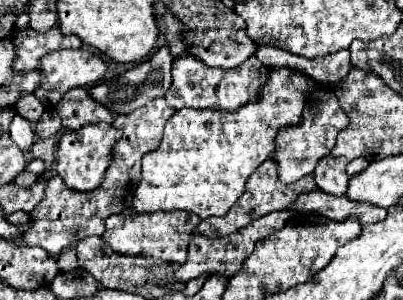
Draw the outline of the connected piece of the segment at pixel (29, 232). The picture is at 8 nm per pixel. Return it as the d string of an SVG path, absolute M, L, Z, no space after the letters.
M160 97L160 99L150 101L144 107L136 109L130 115L122 115L118 127L122 129L124 135L114 147L114 159L106 171L104 183L94 191L80 193L80 191L72 191L72 189L64 187L64 181L60 177L48 179L46 189L44 189L44 199L28 213L30 227L18 225L18 231L22 235L22 239L18 243L20 245L38 245L50 257L56 259L66 249L74 249L76 243L86 237L90 237L90 235L100 237L106 217L110 217L114 213L122 213L132 207L134 191L140 183L140 171L142 171L140 161L146 153L154 151L160 145L164 125L174 113L176 111L172 107L168 107L166 101Z

